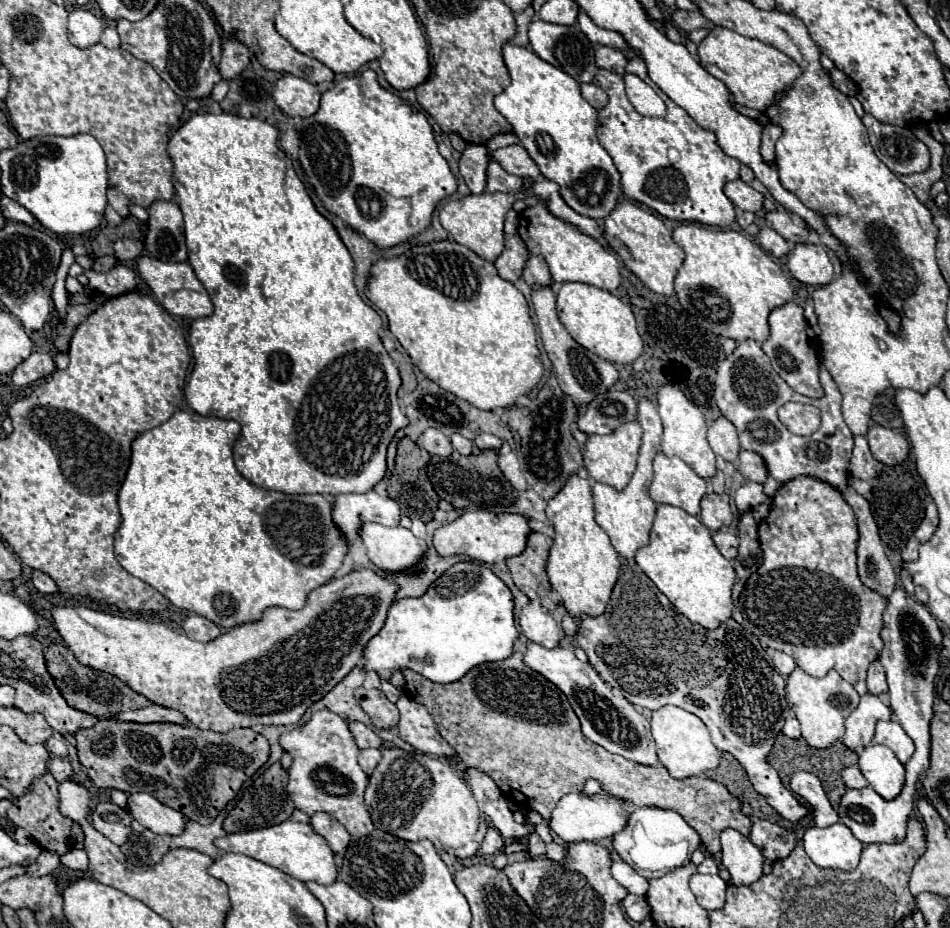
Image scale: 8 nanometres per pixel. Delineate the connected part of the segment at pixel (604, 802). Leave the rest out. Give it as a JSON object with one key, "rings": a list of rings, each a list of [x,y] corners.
{"rings":[[[584,792],[564,796],[560,800],[560,804],[554,808],[552,820],[548,820],[548,826],[568,844],[582,842],[582,840],[598,842],[598,840],[610,838],[610,836],[618,834],[620,830],[624,830],[626,824],[628,824],[628,806],[624,800],[612,798],[610,794],[588,796]]]}

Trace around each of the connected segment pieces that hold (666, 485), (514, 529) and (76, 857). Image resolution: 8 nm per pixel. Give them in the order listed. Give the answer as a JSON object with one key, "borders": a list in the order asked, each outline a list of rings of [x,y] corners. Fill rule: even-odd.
{"borders":[[[[658,452],[654,458],[654,480],[650,498],[656,504],[672,504],[692,516],[700,514],[700,500],[706,494],[706,480],[700,478],[680,458],[668,458]]],[[[488,510],[466,512],[458,520],[440,526],[434,532],[434,548],[440,556],[468,556],[474,562],[496,564],[510,556],[522,554],[530,534],[528,520],[518,514],[494,514]]],[[[72,848],[72,850],[68,850],[60,858],[60,864],[66,866],[66,868],[70,868],[70,870],[82,870],[82,872],[86,872],[86,868],[88,868],[88,856],[86,856],[84,850]]]]}

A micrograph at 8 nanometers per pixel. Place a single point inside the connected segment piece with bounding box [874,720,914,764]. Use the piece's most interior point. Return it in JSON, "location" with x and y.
{"location":[890,733]}

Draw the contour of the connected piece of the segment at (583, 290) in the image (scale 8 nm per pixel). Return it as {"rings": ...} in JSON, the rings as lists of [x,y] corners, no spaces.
{"rings":[[[564,282],[556,300],[560,322],[566,326],[568,334],[596,356],[616,364],[632,364],[644,352],[630,306],[626,306],[610,292],[582,282]]]}

